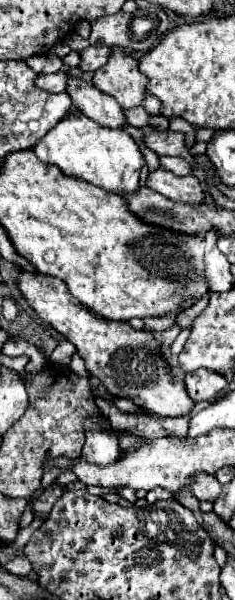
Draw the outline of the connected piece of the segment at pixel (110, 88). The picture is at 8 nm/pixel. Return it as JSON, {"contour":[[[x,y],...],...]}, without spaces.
{"contour":[[[112,46],[110,60],[94,72],[92,82],[104,94],[116,98],[122,108],[132,108],[142,104],[148,78],[138,70],[136,58],[132,58],[126,48]]]}

